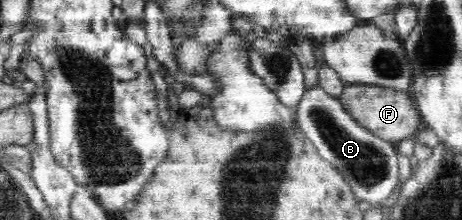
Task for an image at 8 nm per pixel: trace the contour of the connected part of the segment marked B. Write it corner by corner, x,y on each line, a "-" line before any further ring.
319,85
303,93
296,109
298,126
314,144
321,158
339,169
359,201
382,204
393,200
396,188
400,185
397,164
399,152
395,142
383,140
363,128
343,108
337,97
331,96

